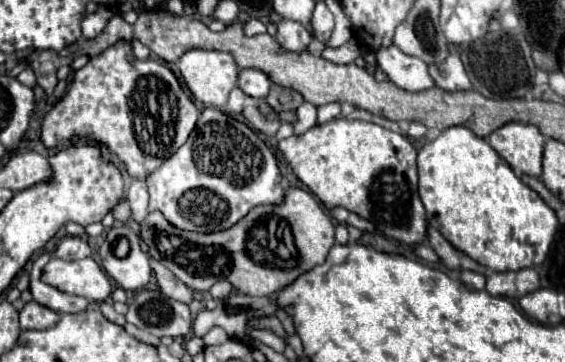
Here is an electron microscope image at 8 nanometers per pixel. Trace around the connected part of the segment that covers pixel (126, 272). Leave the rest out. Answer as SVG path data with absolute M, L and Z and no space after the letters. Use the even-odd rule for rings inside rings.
M118 225L108 231L104 243L100 245L100 257L102 267L108 271L108 275L126 291L142 291L152 277L148 257L142 253L138 243L138 235L126 225ZM120 237L126 237L130 241L130 253L124 259L118 259L114 255L114 247Z

